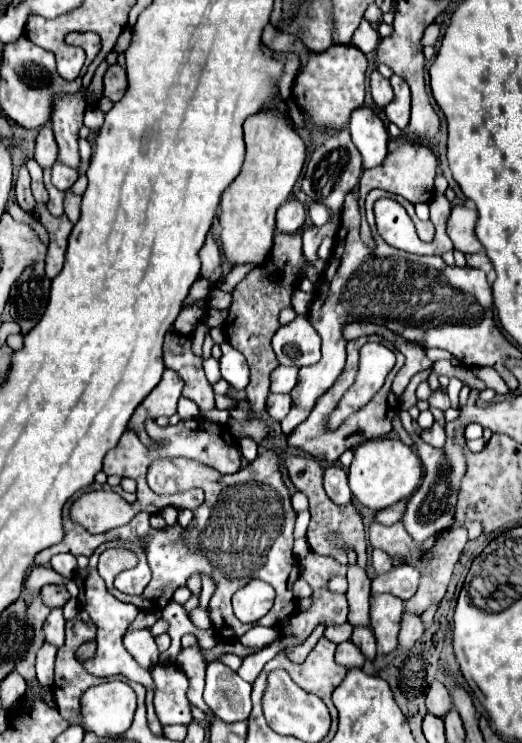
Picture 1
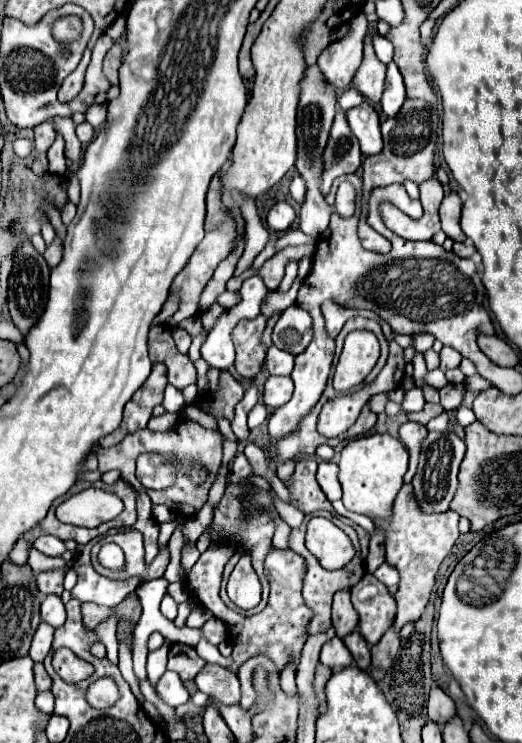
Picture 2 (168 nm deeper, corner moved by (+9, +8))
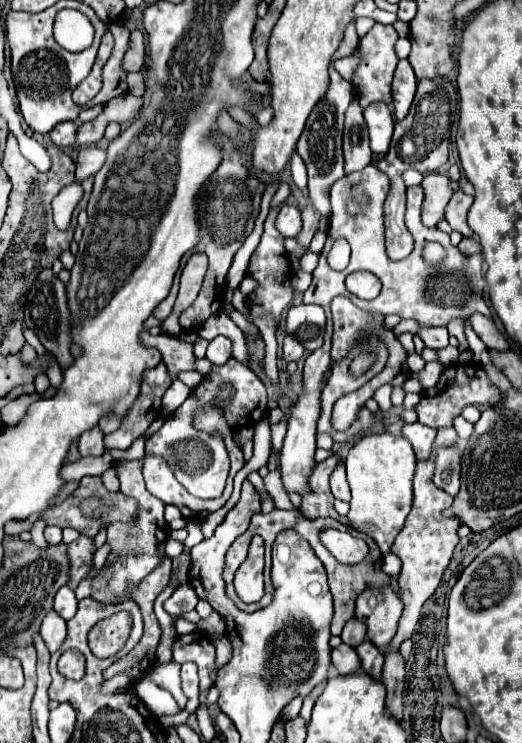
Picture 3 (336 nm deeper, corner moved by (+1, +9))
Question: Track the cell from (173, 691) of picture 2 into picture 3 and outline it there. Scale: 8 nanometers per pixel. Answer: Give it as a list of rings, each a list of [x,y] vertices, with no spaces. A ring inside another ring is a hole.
[[[183,663],[181,665],[181,687],[183,693],[187,695],[187,711],[195,713],[199,707],[199,677],[197,677],[197,667],[193,663]]]

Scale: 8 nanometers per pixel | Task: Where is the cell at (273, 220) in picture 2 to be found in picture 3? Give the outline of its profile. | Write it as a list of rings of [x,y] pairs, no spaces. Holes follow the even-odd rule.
[[[283,203],[277,217],[277,229],[283,237],[297,237],[301,231],[301,211],[293,205]]]

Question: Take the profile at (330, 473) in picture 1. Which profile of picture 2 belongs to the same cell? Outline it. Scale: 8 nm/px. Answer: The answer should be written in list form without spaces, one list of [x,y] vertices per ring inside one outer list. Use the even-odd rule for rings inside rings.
[[[321,462],[317,472],[317,482],[331,502],[341,500],[341,484],[337,480],[337,470],[339,468],[335,462]]]

